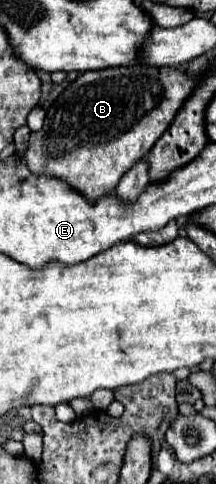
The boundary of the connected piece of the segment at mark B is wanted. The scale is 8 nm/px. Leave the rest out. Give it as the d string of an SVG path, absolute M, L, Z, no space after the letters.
M148 64L80 74L52 102L42 130L32 132L26 152L28 168L34 174L66 180L90 200L110 194L122 174L164 134L196 80L180 70Z

